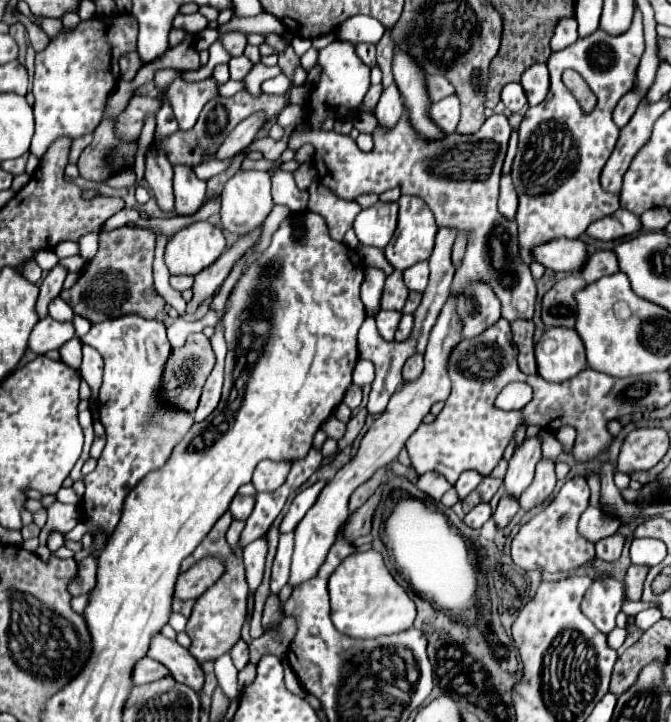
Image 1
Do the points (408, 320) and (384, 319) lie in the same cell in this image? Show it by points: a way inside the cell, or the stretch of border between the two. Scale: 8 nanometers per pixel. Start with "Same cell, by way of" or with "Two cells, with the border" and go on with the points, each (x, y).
Two cells, with the border (395, 341), (395, 332), (398, 328), (398, 325), (400, 324), (400, 319), (403, 315)

